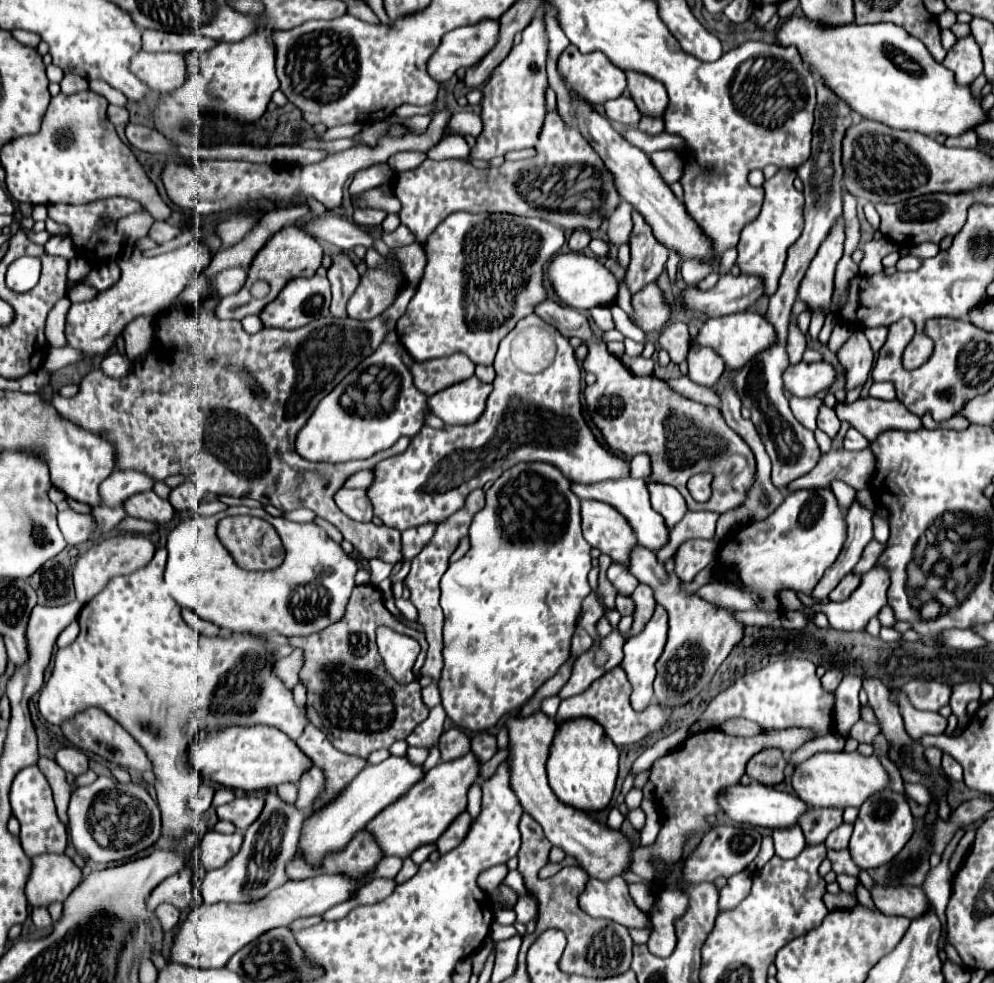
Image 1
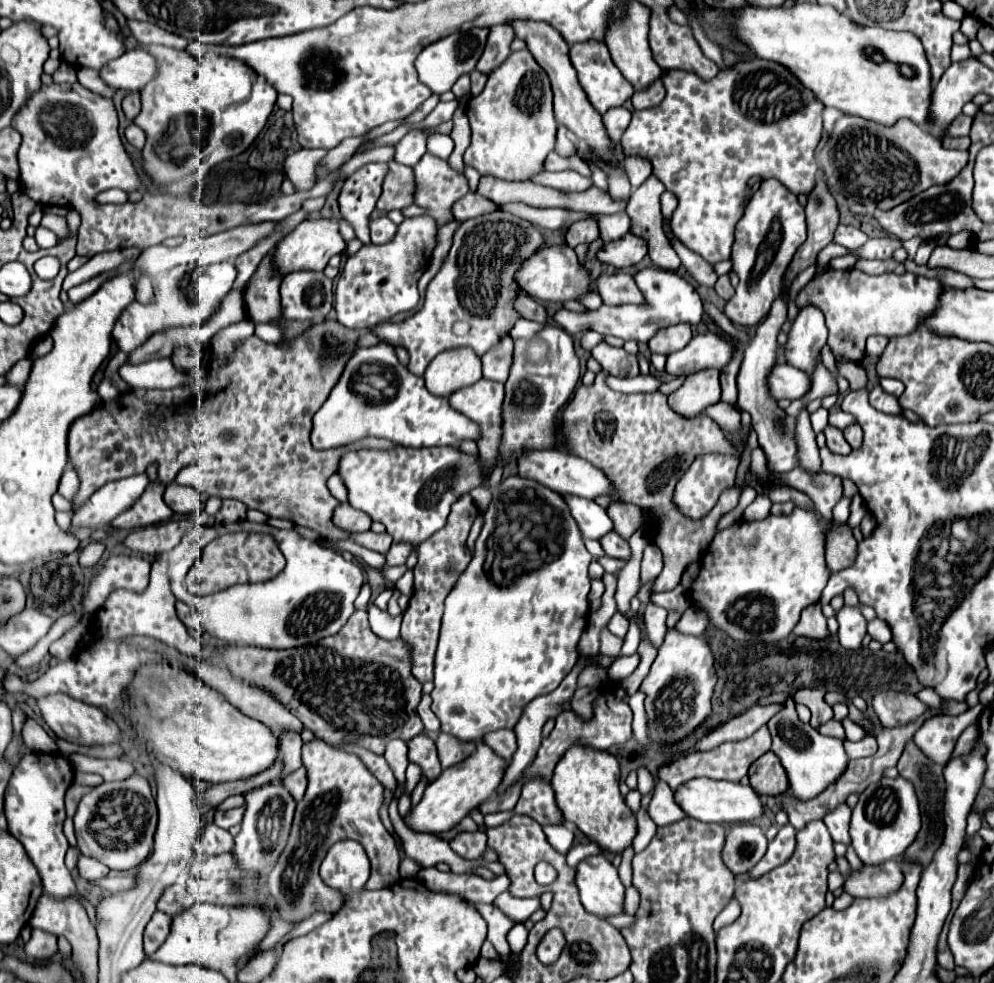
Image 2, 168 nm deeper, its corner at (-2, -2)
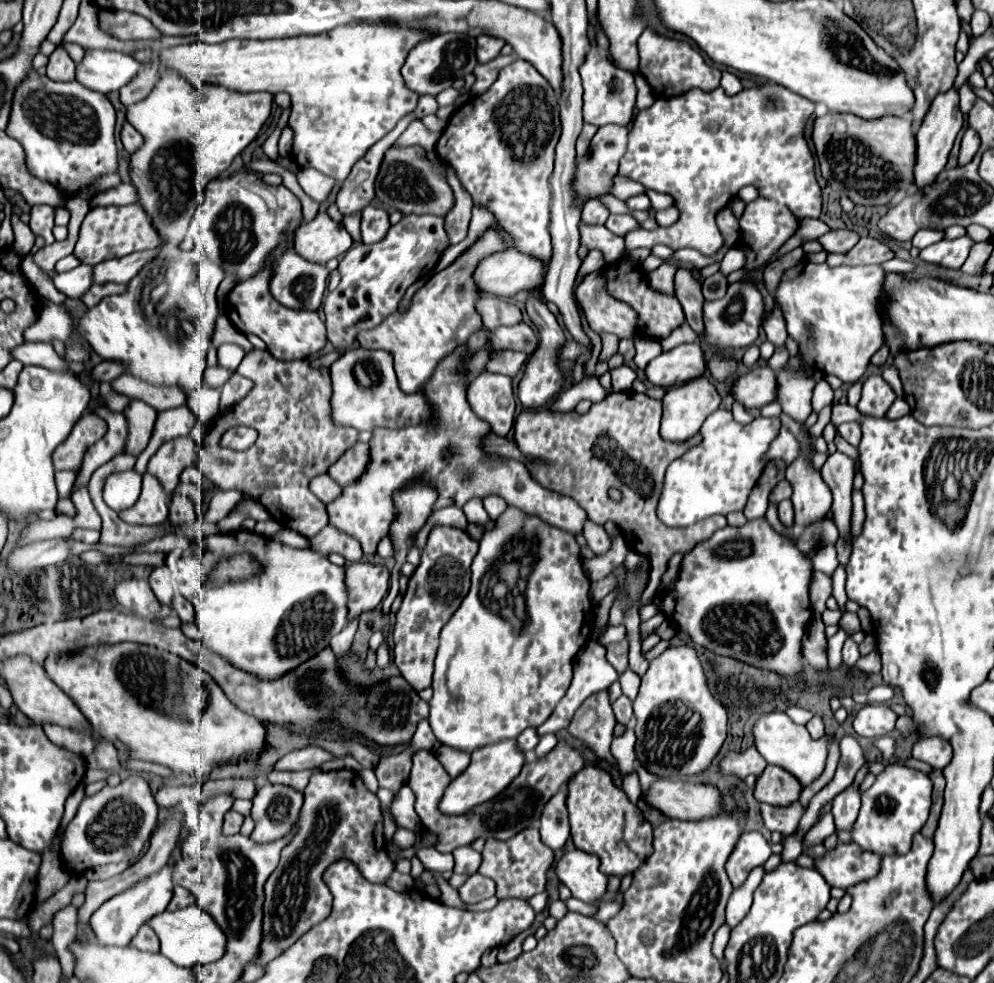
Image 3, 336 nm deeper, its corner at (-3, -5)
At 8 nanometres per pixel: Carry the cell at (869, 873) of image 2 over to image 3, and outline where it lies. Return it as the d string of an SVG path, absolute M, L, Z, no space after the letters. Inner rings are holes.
M838 843L836 849L828 851L822 859L816 859L816 869L822 873L822 877L828 881L830 887L838 889L848 889L854 887L856 883L864 883L880 873L880 855L868 855L866 851L860 851L856 843Z

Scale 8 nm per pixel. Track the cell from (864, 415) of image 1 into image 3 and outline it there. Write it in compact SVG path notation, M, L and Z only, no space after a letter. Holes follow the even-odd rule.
M872 375L864 381L862 399L858 403L858 409L874 417L884 417L890 405L894 403L894 399L896 395L890 389L890 385L880 375Z

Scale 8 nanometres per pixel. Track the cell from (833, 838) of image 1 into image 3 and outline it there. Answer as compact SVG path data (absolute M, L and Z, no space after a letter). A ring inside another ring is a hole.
M858 785L848 787L840 795L836 795L834 801L832 801L832 815L834 815L836 831L850 831L852 823L856 821L858 809L860 809Z

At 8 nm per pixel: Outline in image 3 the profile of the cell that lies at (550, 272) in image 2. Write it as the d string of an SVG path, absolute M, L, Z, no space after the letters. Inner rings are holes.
M510 247L508 251L490 255L476 267L476 283L484 293L510 299L520 291L542 287L546 273L546 263Z

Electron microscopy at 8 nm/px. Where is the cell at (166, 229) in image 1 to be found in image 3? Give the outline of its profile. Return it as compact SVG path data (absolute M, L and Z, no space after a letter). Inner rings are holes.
M78 265L72 271L56 273L54 285L70 299L80 299L92 287L92 265Z

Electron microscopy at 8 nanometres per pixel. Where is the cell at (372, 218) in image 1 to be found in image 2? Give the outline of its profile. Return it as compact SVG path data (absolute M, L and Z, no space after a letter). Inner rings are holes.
M395 160L389 162L387 176L383 180L383 194L377 200L381 212L403 210L415 200L415 172L409 166L403 166Z

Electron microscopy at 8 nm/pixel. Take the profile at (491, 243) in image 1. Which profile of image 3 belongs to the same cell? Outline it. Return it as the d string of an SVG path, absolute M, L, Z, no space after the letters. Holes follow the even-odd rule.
M488 229L452 265L436 273L414 295L414 301L406 313L390 315L384 323L380 323L380 327L374 327L372 331L362 331L358 335L358 341L364 349L384 349L392 353L394 369L402 391L416 393L418 387L434 375L438 363L444 357L448 357L456 347L464 345L472 333L484 329L482 315L476 309L480 291L474 281L474 271L482 259L508 247L510 243L502 231Z

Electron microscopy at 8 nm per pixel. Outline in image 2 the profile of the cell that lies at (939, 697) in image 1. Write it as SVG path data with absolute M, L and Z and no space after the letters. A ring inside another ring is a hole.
M879 692L871 702L871 710L873 710L873 718L879 720L881 726L891 728L891 726L903 726L913 718L921 716L927 710L927 704L923 704L913 694L907 694L907 692Z

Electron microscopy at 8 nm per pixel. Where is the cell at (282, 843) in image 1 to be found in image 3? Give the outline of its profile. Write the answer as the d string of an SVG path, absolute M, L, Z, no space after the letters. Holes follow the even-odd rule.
M266 783L256 791L250 817L256 827L250 835L256 843L272 843L288 835L296 825L302 807L302 793L282 785Z

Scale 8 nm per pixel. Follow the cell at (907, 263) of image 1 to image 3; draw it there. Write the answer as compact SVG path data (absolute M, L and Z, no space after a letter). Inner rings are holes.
M966 235L954 241L942 239L940 243L934 243L926 249L920 251L920 259L924 263L938 263L942 267L950 267L950 269L960 269L962 263L968 259L970 249L974 247L974 241L968 239Z

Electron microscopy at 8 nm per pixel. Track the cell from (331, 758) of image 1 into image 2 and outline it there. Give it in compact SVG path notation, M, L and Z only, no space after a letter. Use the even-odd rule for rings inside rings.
M311 740L303 744L303 766L307 768L309 786L303 800L297 802L287 846L267 876L269 896L275 900L277 912L285 922L299 922L313 912L333 914L343 906L341 894L323 884L319 878L319 864L337 840L357 840L365 848L371 862L367 890L387 888L401 878L401 858L397 844L379 818L383 786L367 770L367 766L355 754L339 752L327 746L323 740Z

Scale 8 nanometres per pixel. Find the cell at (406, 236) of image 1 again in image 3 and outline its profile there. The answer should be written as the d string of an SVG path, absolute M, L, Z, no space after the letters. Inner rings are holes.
M366 207L362 211L362 239L364 243L378 243L390 229L388 213L380 207Z

